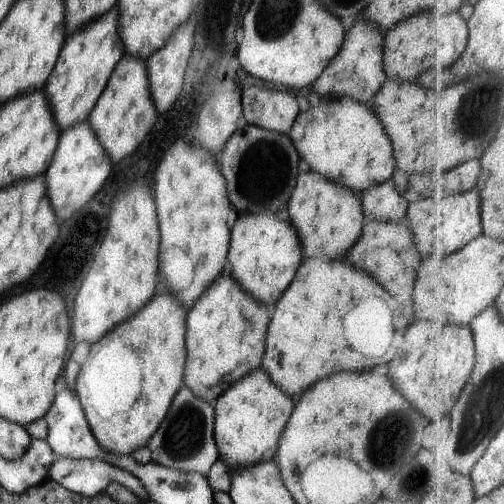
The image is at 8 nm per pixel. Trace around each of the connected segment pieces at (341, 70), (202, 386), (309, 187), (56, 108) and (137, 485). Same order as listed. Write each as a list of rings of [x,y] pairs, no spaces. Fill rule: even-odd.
[[[356,18],[352,28],[345,34],[344,42],[323,70],[322,74],[313,82],[313,92],[319,94],[320,98],[326,97],[350,97],[360,104],[372,104],[374,95],[387,80],[384,74],[384,36],[378,26],[372,22],[364,22]]]
[[[220,274],[212,286],[198,298],[186,316],[186,364],[184,385],[196,398],[213,403],[234,382],[262,364],[264,340],[268,330],[268,308],[256,302],[252,294],[230,276]],[[248,338],[248,340],[246,340]]]
[[[316,172],[300,174],[292,198],[288,202],[290,218],[300,228],[304,242],[304,256],[326,256],[344,258],[344,254],[358,242],[362,234],[366,216],[362,210],[362,193],[352,192],[346,186],[320,178]]]
[[[114,4],[112,10],[104,14],[104,18],[96,18],[94,22],[84,26],[84,30],[76,30],[76,34],[65,39],[56,66],[44,85],[44,94],[48,98],[52,118],[60,128],[60,132],[80,122],[86,122],[96,102],[102,96],[114,68],[124,55],[118,28],[120,28],[118,10]]]
[[[56,457],[49,466],[47,480],[56,481],[66,491],[91,497],[105,492],[109,484],[118,483],[138,498],[142,498],[144,503],[149,500],[146,488],[136,475],[116,468],[100,458],[74,460]]]

